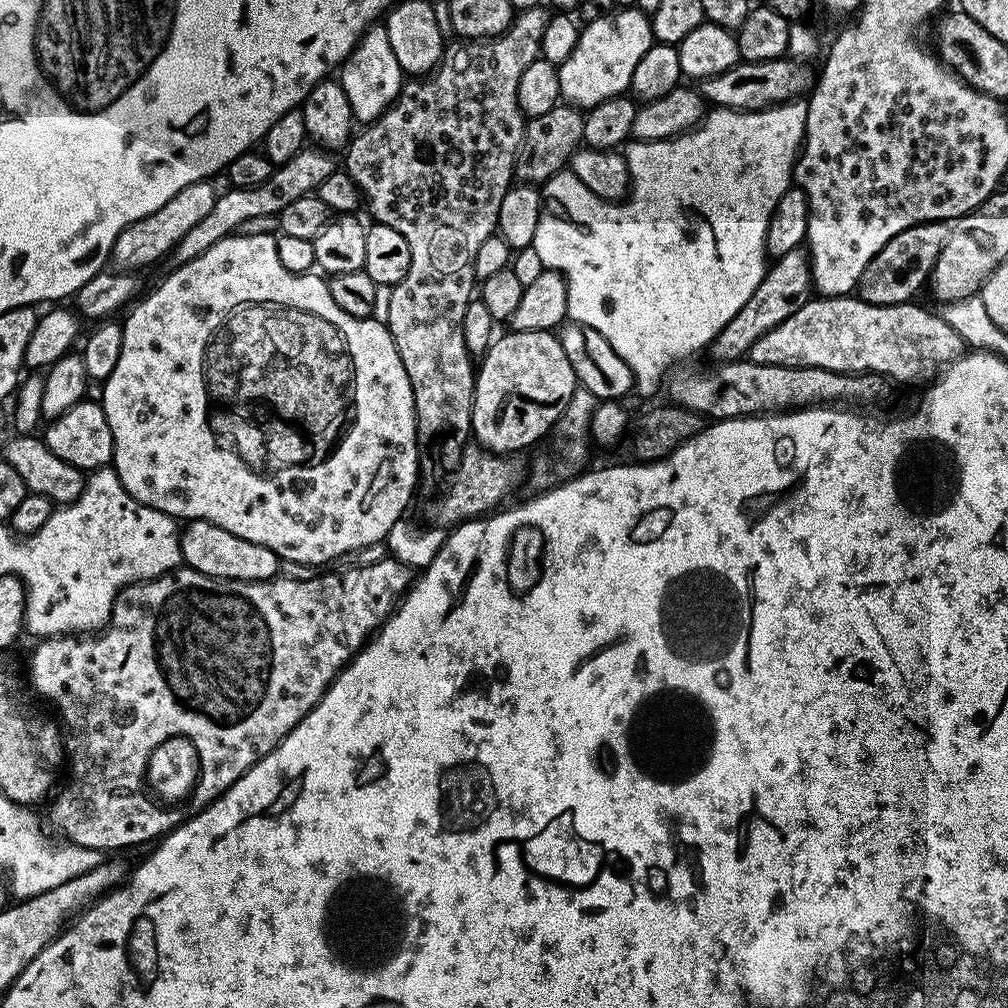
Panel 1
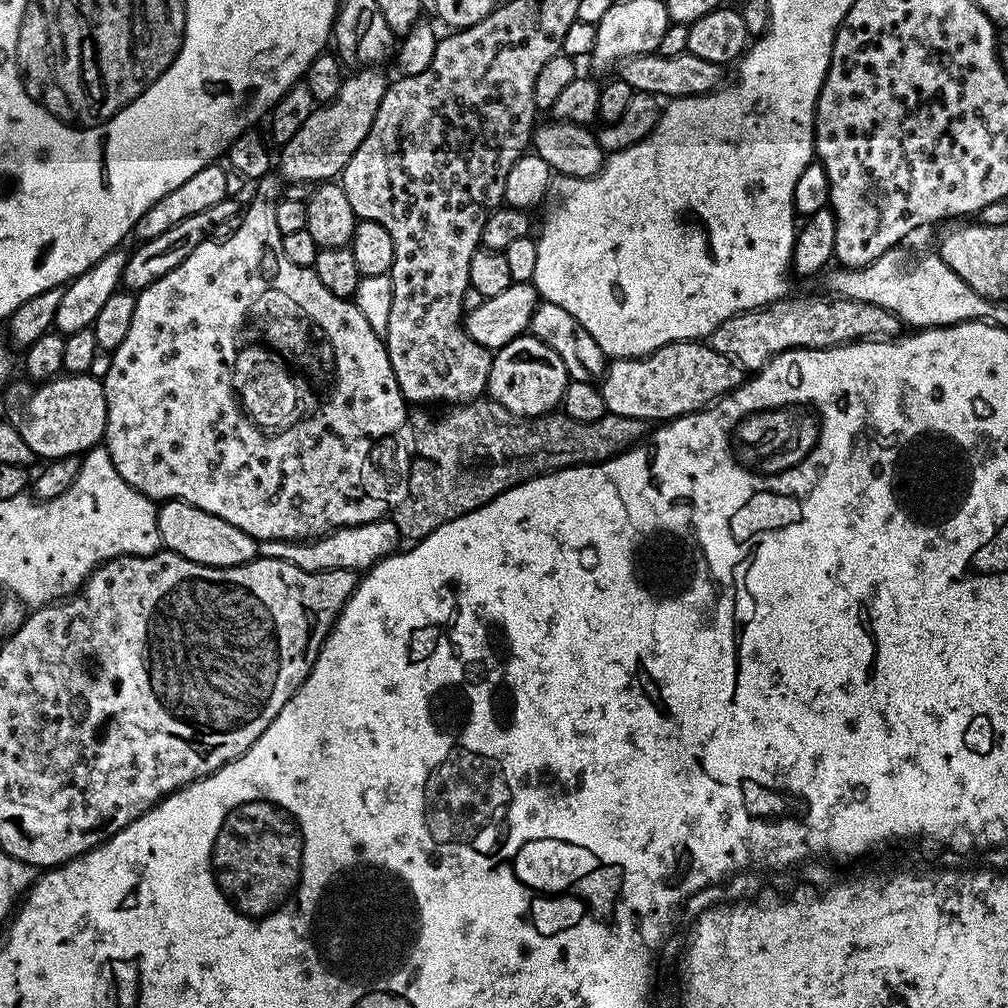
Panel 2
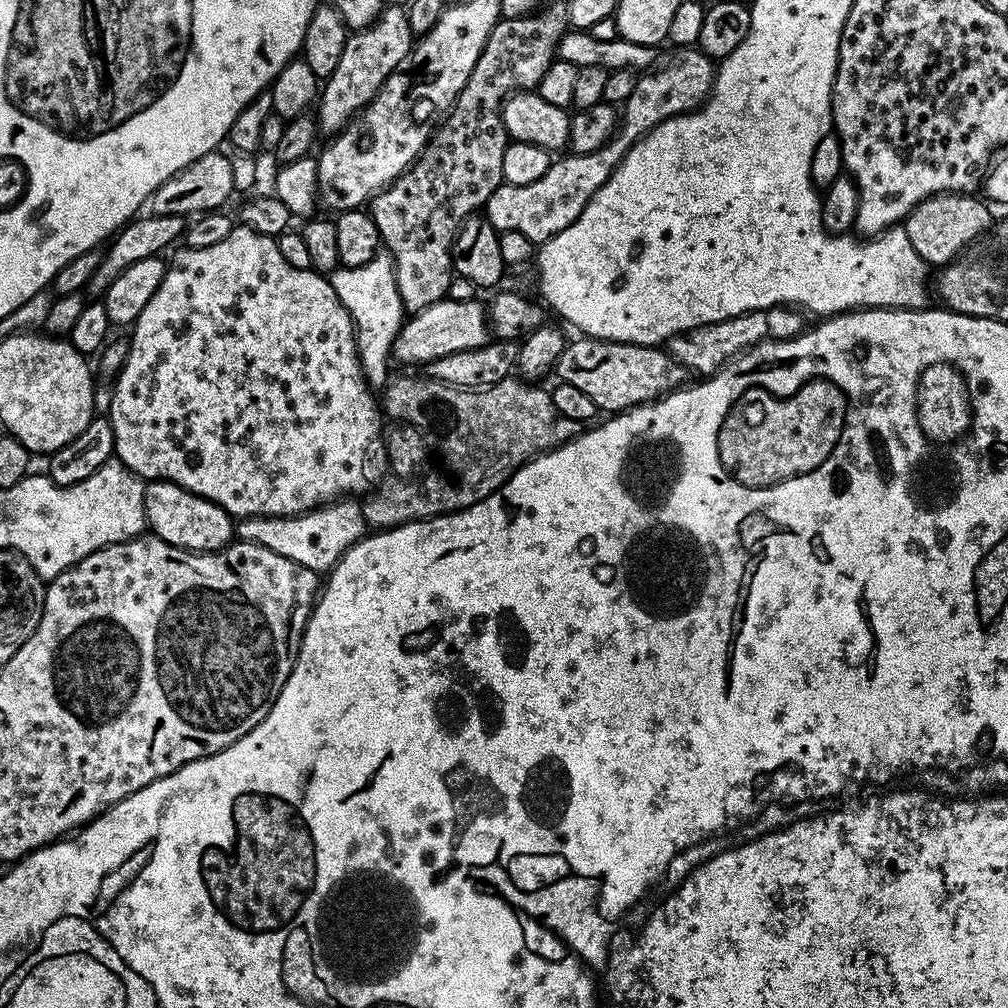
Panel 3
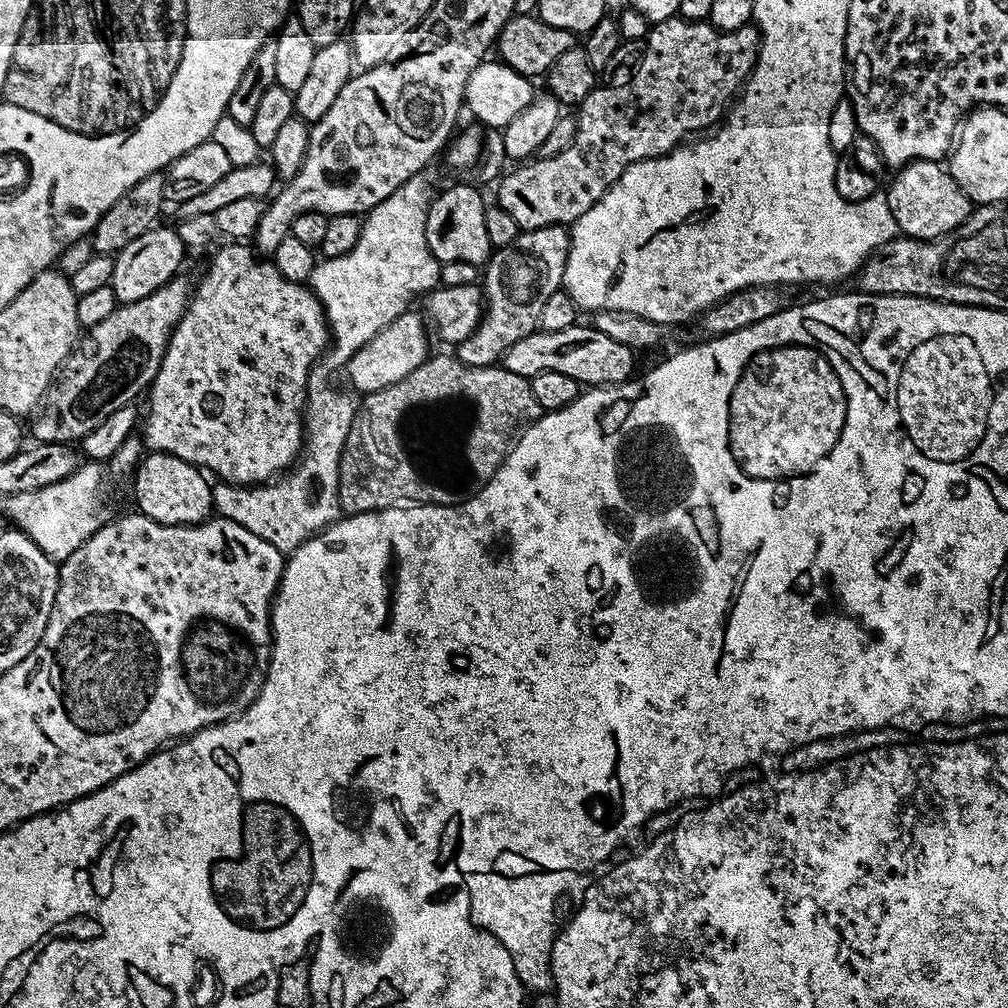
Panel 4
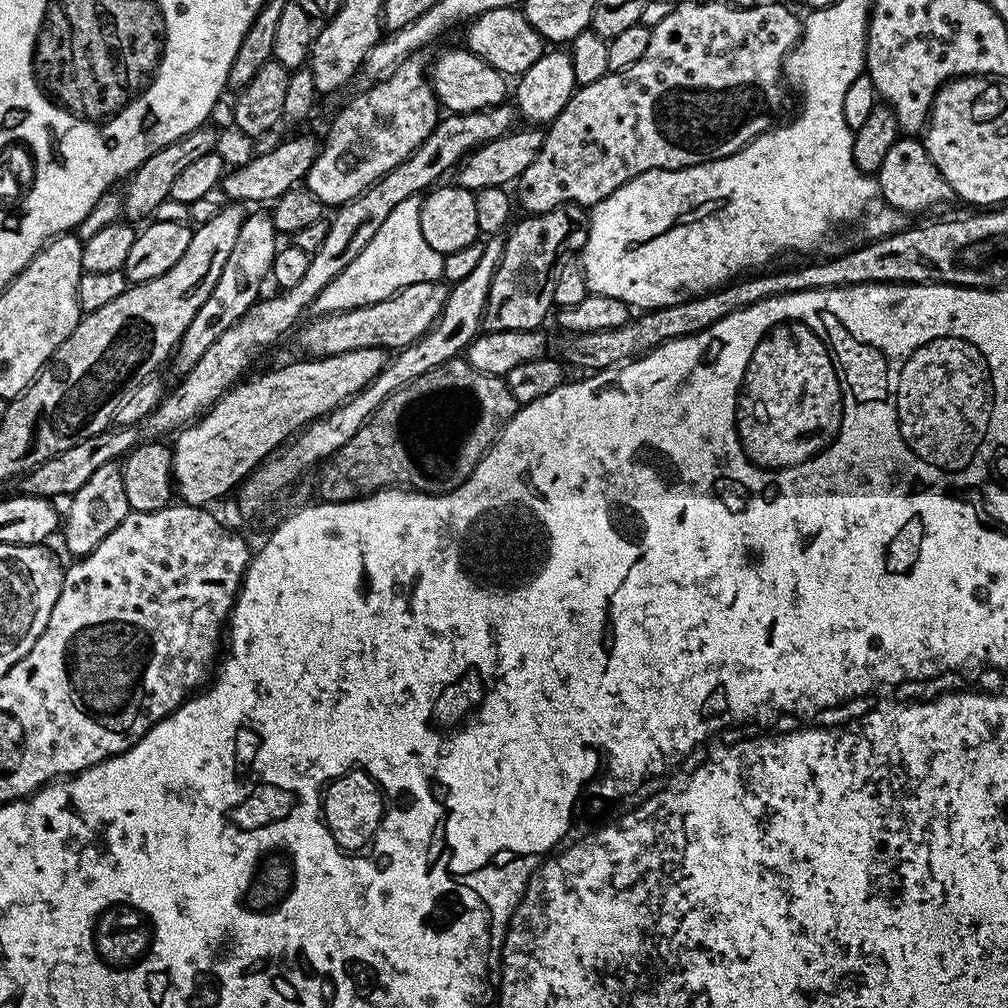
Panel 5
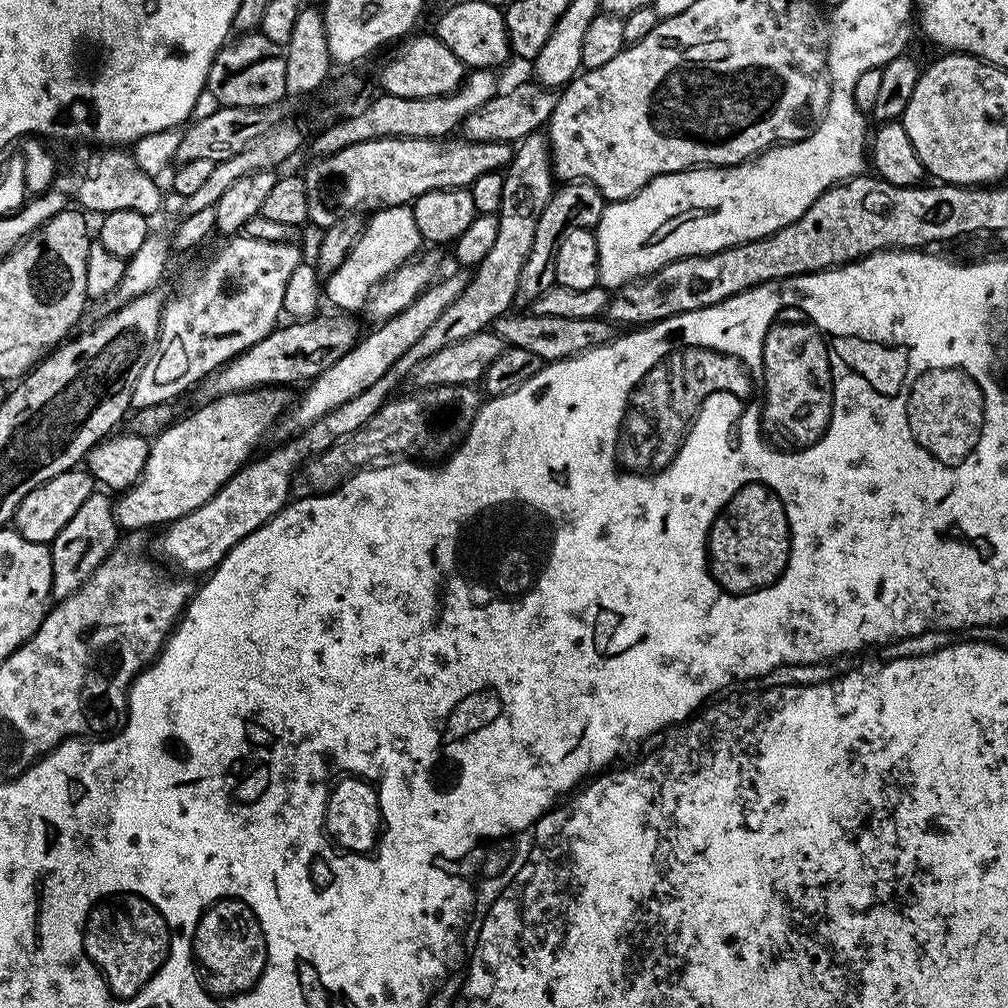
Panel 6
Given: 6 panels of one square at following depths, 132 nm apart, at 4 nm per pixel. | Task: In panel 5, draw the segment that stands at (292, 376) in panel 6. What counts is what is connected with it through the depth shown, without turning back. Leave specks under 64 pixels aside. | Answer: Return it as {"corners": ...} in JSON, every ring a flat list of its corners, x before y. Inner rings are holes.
{"corners":[[440,280,416,282,414,286,406,286,401,292,377,304,355,308,350,312,321,315,316,318,320,320,314,321,304,332,304,348,308,351,305,353,312,358,323,358,363,348,409,348,415,340,421,340,431,331,444,310,448,289,449,285]]}

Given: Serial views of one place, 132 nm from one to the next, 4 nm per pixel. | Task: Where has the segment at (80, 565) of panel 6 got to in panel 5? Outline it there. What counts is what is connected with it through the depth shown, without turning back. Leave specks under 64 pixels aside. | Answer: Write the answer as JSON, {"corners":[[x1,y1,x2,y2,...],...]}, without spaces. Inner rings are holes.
{"corners":[[116,462,98,467,86,484,70,496,67,503,68,521,65,519,62,524,64,548,72,558,79,558,90,554,94,546,98,546,98,542,102,542,102,538,106,538,106,534,110,534,118,522,122,522,122,518,129,514,123,467]]}

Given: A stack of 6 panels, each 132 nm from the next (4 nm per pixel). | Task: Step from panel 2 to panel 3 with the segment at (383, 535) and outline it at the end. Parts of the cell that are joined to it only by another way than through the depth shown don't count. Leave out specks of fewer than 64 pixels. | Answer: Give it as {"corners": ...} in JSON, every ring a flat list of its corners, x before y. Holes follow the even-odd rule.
{"corners":[[337,498,319,508,309,512,302,512,298,516,249,516,235,521,234,532,241,541,266,546,266,550,274,550,274,554,282,554,282,558,290,558,317,574,327,573,344,557,344,552,352,544,363,540,366,535,366,521,364,509,352,498]]}

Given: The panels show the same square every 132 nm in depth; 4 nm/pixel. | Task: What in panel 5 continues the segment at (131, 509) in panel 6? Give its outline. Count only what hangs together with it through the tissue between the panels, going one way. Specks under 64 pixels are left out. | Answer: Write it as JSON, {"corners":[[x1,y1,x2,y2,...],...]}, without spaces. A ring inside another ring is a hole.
{"corners":[[363,348,343,352,337,356,303,358,304,360,298,361,297,364,276,368,273,372,268,372,265,376,250,381,249,384,241,383,239,386,233,387,208,408,199,419,188,424,175,437,177,440,172,453,172,474,174,488,179,499,185,504,202,508,212,506,215,500,222,499,231,488,232,491,239,489,240,485,289,437,299,433,312,421,319,420,327,412,334,411,339,404,345,404,349,397,363,391,372,379,383,371,386,365,384,356,386,356,386,352,383,348]]}

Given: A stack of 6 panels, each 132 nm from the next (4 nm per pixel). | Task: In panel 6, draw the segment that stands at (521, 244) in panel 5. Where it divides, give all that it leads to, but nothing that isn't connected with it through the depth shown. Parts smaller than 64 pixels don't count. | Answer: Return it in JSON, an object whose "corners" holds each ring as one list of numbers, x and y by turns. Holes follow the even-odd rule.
{"corners":[[568,182,553,191,546,210,542,210,542,218,538,218,538,230,534,230,534,246,530,246,526,266,522,266,522,274,518,278,517,305,531,306,538,298,542,298,542,294,552,289,556,284,554,258,566,230,568,228,595,229,596,223,604,213,605,203,603,194,587,182]]}

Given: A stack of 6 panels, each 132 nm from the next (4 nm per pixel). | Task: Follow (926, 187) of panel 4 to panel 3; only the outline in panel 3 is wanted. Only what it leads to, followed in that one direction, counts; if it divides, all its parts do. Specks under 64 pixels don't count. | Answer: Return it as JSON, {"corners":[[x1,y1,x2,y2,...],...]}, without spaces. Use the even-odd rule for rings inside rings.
{"corners":[[942,192,914,206,914,210,902,221,902,227,910,238,910,246,918,250,920,257,929,266,943,266,955,260,973,240,977,240,983,232,992,227,994,215,992,216,987,206,989,207,976,194]]}

